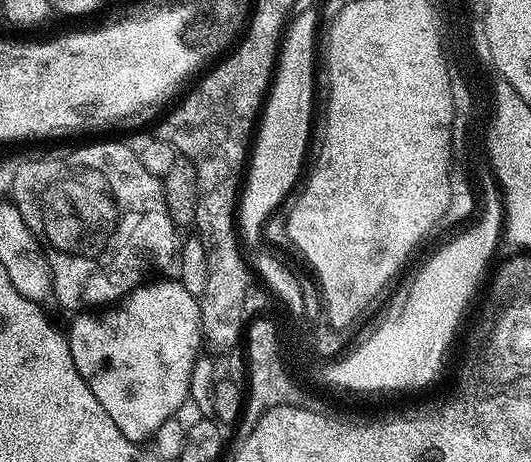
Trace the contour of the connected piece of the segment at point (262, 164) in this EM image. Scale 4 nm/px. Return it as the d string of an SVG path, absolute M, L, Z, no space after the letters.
M291 21L281 39L273 82L250 152L248 167L252 169L252 182L250 194L246 194L244 200L244 221L238 225L241 241L247 249L259 244L262 226L295 184L304 162L312 124L316 75L316 69L311 65L314 49L306 48L306 42L310 42L310 26L304 21L300 28Z

